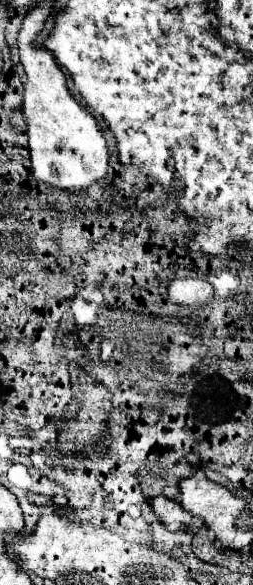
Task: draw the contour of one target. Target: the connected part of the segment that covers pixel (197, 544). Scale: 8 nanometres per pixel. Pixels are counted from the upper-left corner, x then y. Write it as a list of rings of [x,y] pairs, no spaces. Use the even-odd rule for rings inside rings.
[[[201,527],[195,537],[193,537],[193,553],[201,559],[201,561],[207,561],[207,563],[215,563],[215,565],[223,565],[227,563],[227,555],[225,551],[217,549],[215,547],[215,535],[211,529],[207,527]]]

